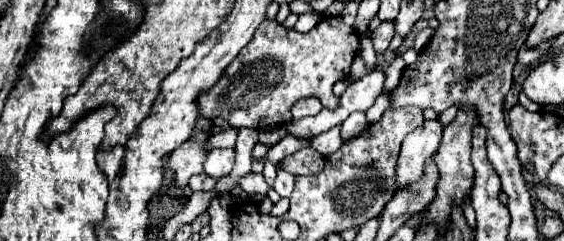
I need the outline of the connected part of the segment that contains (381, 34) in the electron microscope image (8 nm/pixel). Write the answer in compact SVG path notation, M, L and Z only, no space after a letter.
M381 21L381 25L373 33L373 47L375 47L377 53L383 53L389 47L389 43L391 43L391 39L395 35L393 27L395 27L393 21Z

